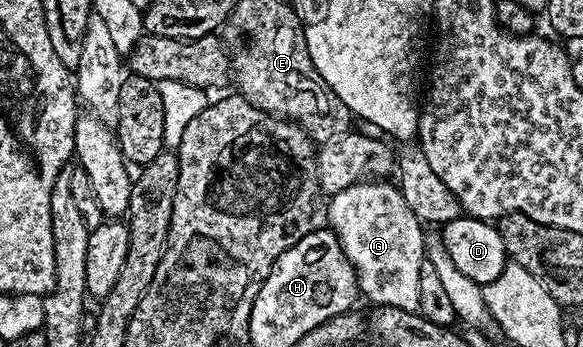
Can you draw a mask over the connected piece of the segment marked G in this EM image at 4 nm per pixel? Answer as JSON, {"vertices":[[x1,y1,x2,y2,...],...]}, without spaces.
{"vertices":[[361,181,342,189,327,200,328,223,331,230,340,238,346,257,356,270,358,291,372,302,381,307,397,307,403,311,419,312,418,305,418,273,420,264,425,262,424,236,425,228,410,205,402,197,399,186,390,185,388,181]]}

